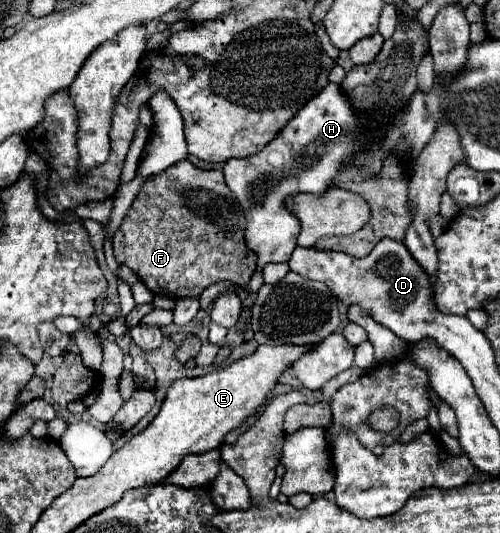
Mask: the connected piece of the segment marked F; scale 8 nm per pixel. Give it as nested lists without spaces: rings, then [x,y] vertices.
[[[181,160],[143,184],[135,202],[127,210],[127,216],[123,218],[117,234],[113,234],[113,254],[115,260],[121,266],[131,268],[155,296],[169,296],[177,300],[199,296],[215,282],[245,286],[257,268],[257,256],[247,250],[243,234],[245,214],[241,204],[227,188],[223,172],[201,170],[195,168],[189,160]]]

